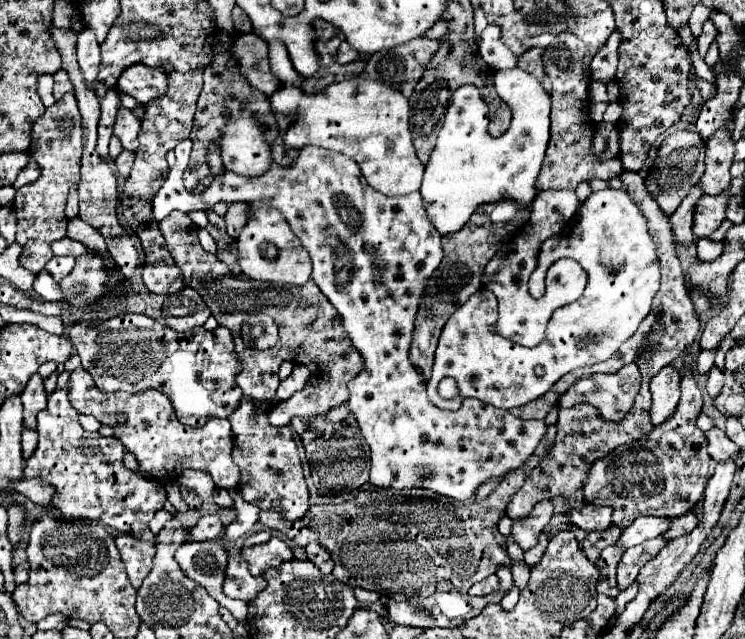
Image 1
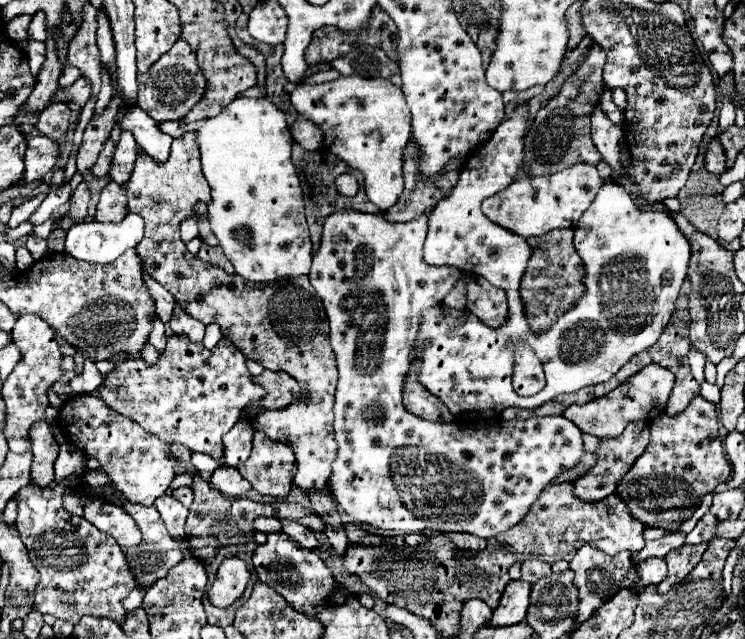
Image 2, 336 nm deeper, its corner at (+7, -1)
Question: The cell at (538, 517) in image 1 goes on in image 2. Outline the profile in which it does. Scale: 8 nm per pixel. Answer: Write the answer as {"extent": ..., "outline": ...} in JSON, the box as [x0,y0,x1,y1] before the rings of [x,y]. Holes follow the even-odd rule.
{"extent":[521,558,551,582],"outline":[[[527,558],[523,562],[523,568],[521,568],[521,580],[525,582],[535,582],[539,580],[541,576],[549,576],[551,574],[551,566],[539,558]]]}

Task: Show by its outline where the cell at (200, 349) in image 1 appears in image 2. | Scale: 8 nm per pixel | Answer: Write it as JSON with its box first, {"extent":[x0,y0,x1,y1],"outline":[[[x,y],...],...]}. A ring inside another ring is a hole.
{"extent":[97,334,265,460],"outline":[[[173,334],[167,338],[167,346],[163,352],[159,352],[159,360],[155,364],[147,364],[139,356],[127,356],[115,362],[115,370],[103,378],[105,382],[97,390],[109,408],[133,418],[137,424],[141,424],[141,428],[159,436],[163,442],[181,442],[185,448],[211,454],[217,460],[223,458],[221,438],[235,426],[241,410],[265,396],[265,388],[255,384],[247,370],[245,354],[241,354],[229,338],[221,338],[213,350],[207,350],[203,344],[195,344],[187,336]]]}

